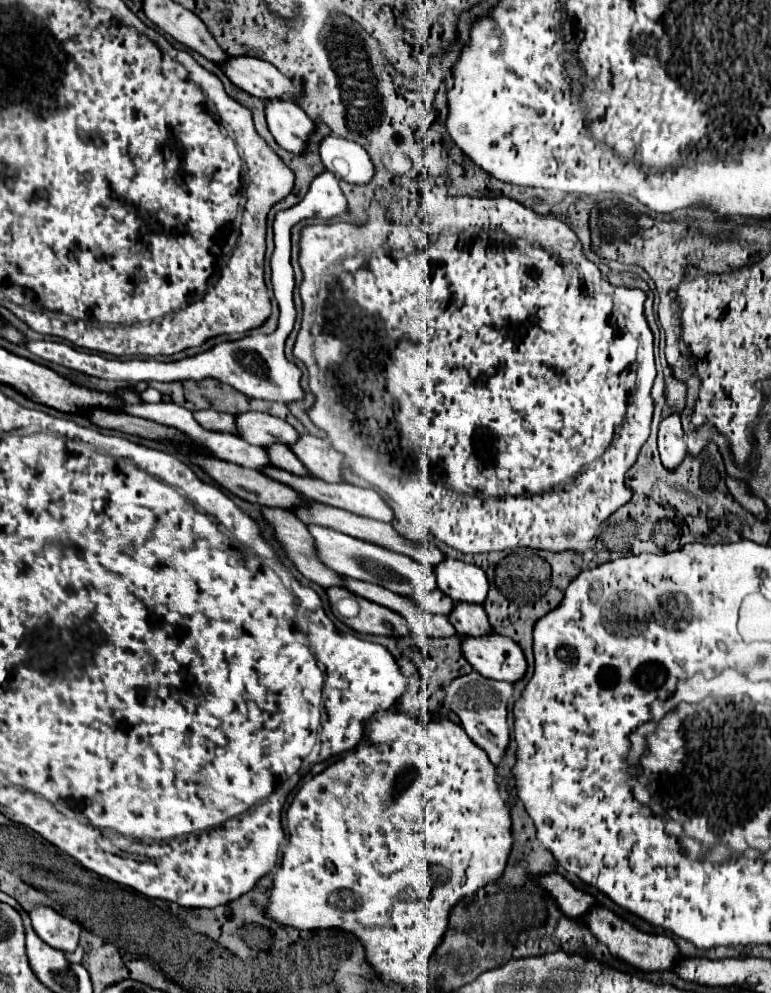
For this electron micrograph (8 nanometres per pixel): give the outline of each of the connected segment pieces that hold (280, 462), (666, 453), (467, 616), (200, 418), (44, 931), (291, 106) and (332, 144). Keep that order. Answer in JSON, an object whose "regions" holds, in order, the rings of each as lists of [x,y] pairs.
{"regions":[[[[270,444],[270,448],[266,448],[268,456],[270,456],[270,462],[278,468],[284,468],[292,474],[300,474],[300,476],[306,476],[308,470],[304,468],[304,464],[294,456],[294,452],[284,446],[284,444]]],[[[672,412],[666,418],[662,418],[658,426],[658,450],[662,464],[668,470],[674,470],[686,456],[686,444],[682,442],[682,424],[680,414]]],[[[456,602],[454,612],[450,612],[448,616],[450,624],[456,628],[458,634],[466,634],[466,636],[480,636],[480,634],[488,634],[492,632],[486,612],[480,604],[464,604],[464,602]]],[[[198,410],[194,412],[194,418],[200,426],[204,426],[206,430],[214,430],[214,432],[232,432],[236,434],[236,426],[234,426],[234,416],[226,414],[226,412],[214,412],[214,410]]],[[[34,906],[30,910],[30,920],[36,934],[56,950],[72,952],[78,946],[80,926],[48,906]]],[[[266,100],[266,120],[272,136],[288,152],[300,154],[314,130],[312,120],[290,100]]],[[[334,134],[322,138],[320,156],[326,170],[330,170],[338,180],[366,184],[374,174],[374,166],[366,150],[346,138],[338,138]]]]}

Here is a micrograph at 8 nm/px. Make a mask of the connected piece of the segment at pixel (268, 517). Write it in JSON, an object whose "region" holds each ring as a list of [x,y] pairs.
{"region":[[[260,508],[260,512],[266,524],[274,530],[274,536],[280,540],[280,546],[284,548],[286,556],[294,562],[294,566],[304,578],[320,584],[322,588],[342,586],[338,574],[320,564],[314,550],[314,540],[304,522],[300,522],[290,510]]]}

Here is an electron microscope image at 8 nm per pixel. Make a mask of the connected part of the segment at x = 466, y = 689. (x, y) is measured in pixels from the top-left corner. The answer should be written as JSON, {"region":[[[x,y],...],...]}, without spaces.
{"region":[[[472,670],[470,674],[458,676],[458,678],[450,680],[448,684],[444,684],[442,692],[444,692],[446,704],[460,718],[466,734],[470,734],[472,740],[482,750],[486,750],[488,758],[494,764],[498,764],[500,756],[502,756],[502,752],[504,752],[504,748],[508,746],[508,740],[510,740],[510,732],[508,732],[508,724],[506,724],[506,706],[508,706],[508,700],[512,698],[512,684],[502,682],[502,680],[486,678],[480,672]]]}

